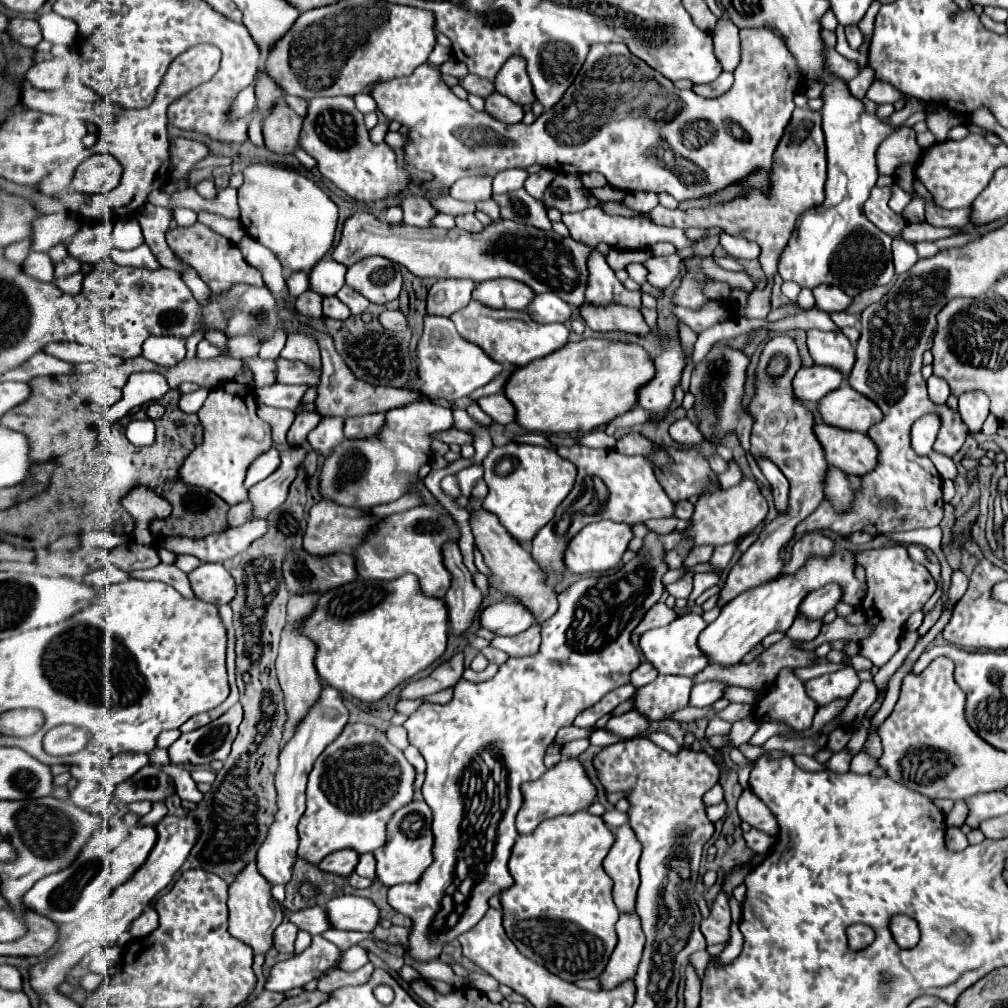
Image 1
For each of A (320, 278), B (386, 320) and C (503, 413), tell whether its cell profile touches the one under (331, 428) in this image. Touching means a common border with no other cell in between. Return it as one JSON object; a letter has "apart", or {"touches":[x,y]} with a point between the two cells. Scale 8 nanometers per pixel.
{"A":"apart","B":"apart","C":"apart"}

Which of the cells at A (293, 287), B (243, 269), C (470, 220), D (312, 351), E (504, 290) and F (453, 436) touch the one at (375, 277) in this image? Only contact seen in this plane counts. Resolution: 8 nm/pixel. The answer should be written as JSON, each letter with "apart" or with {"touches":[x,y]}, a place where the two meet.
{"A":"apart","B":"apart","C":"apart","D":"apart","E":"apart","F":"apart"}

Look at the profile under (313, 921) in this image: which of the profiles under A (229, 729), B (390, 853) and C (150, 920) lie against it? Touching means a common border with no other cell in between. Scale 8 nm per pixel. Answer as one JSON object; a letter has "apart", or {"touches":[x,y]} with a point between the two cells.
{"A":"apart","B":"apart","C":"apart"}

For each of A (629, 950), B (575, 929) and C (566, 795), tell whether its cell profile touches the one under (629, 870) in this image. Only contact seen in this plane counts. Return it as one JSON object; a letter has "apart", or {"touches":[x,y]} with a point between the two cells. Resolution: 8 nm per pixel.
{"A":{"touches":[626,911]},"B":{"touches":[609,875]},"C":"apart"}

